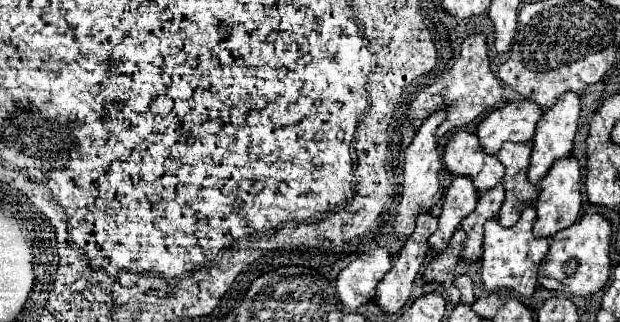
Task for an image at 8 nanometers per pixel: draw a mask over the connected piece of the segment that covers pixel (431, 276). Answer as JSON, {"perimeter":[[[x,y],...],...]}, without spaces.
{"perimeter":[[[458,228],[450,240],[450,246],[446,248],[446,252],[442,252],[440,256],[436,256],[424,270],[424,280],[426,282],[436,282],[436,284],[442,284],[446,288],[446,292],[450,294],[450,300],[456,304],[460,300],[460,294],[458,290],[452,286],[452,280],[454,280],[454,268],[458,264],[458,258],[460,258],[460,250],[462,250],[462,244],[464,244],[466,236],[462,234],[462,230]]]}

